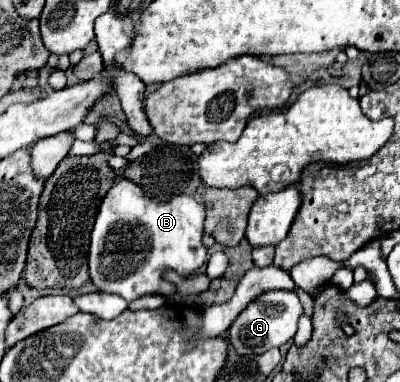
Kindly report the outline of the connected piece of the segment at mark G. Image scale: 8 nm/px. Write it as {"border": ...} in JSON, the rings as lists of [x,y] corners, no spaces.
{"border":[[[273,290],[261,294],[261,298],[251,302],[251,306],[247,306],[247,310],[239,314],[239,318],[233,322],[233,326],[229,328],[229,342],[239,354],[247,354],[247,356],[265,354],[269,348],[279,348],[289,340],[293,340],[301,314],[303,314],[303,306],[295,292]]]}

